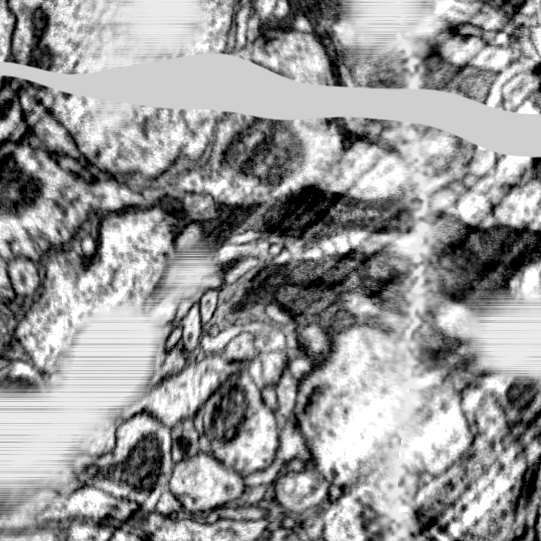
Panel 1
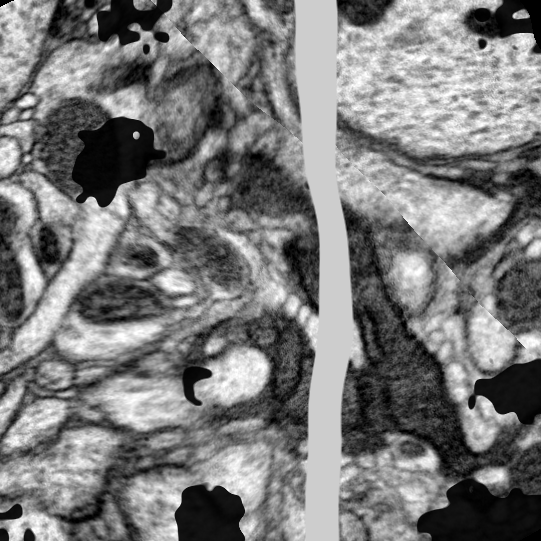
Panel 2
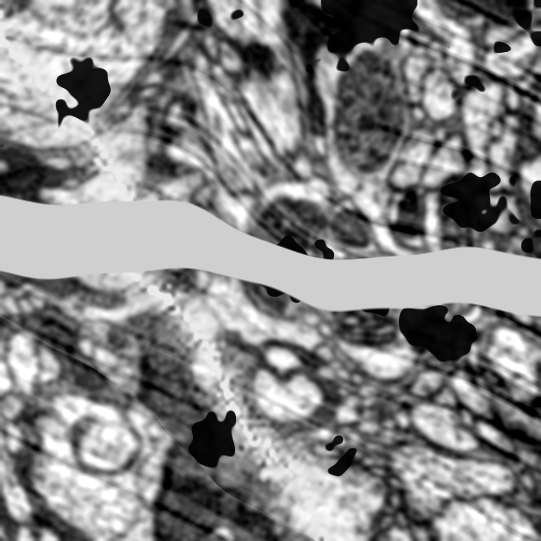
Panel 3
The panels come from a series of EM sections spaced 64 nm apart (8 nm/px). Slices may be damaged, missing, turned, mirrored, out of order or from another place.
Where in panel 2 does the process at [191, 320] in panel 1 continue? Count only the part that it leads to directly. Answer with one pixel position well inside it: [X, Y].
[167, 209]

